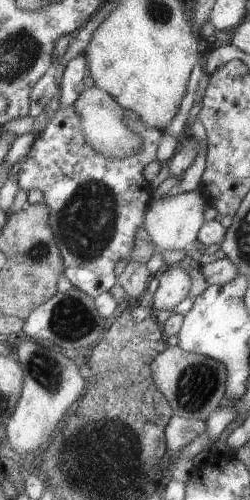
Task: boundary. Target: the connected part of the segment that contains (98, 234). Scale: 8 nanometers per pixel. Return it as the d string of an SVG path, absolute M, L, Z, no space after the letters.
M58 107L44 130L32 142L17 172L16 182L20 189L36 189L42 194L42 202L48 209L48 226L63 260L63 275L72 287L92 298L110 290L116 283L114 266L121 260L129 260L130 252L134 250L134 234L143 226L145 208L152 198L151 189L141 171L148 162L156 159L161 131L146 128L138 114L132 111L125 112L124 119L126 126L142 138L140 151L126 158L106 158L106 154L95 152L85 141L80 132L80 118L74 107Z

